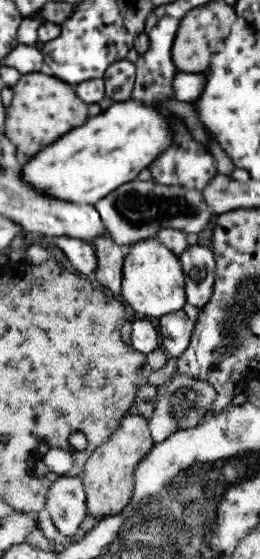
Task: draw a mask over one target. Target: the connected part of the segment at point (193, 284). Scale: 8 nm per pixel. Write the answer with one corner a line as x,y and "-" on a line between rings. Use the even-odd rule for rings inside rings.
200,242
186,247
186,250
179,254
179,259
184,271
187,302
200,310
210,302
214,292
214,253
209,245

